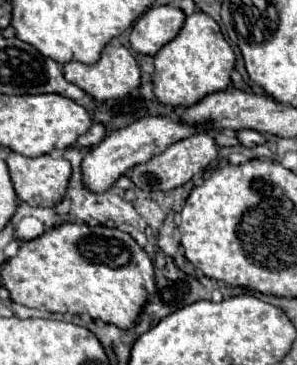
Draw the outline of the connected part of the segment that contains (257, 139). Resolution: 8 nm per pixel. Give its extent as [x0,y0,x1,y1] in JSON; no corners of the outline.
[237,130,267,148]

